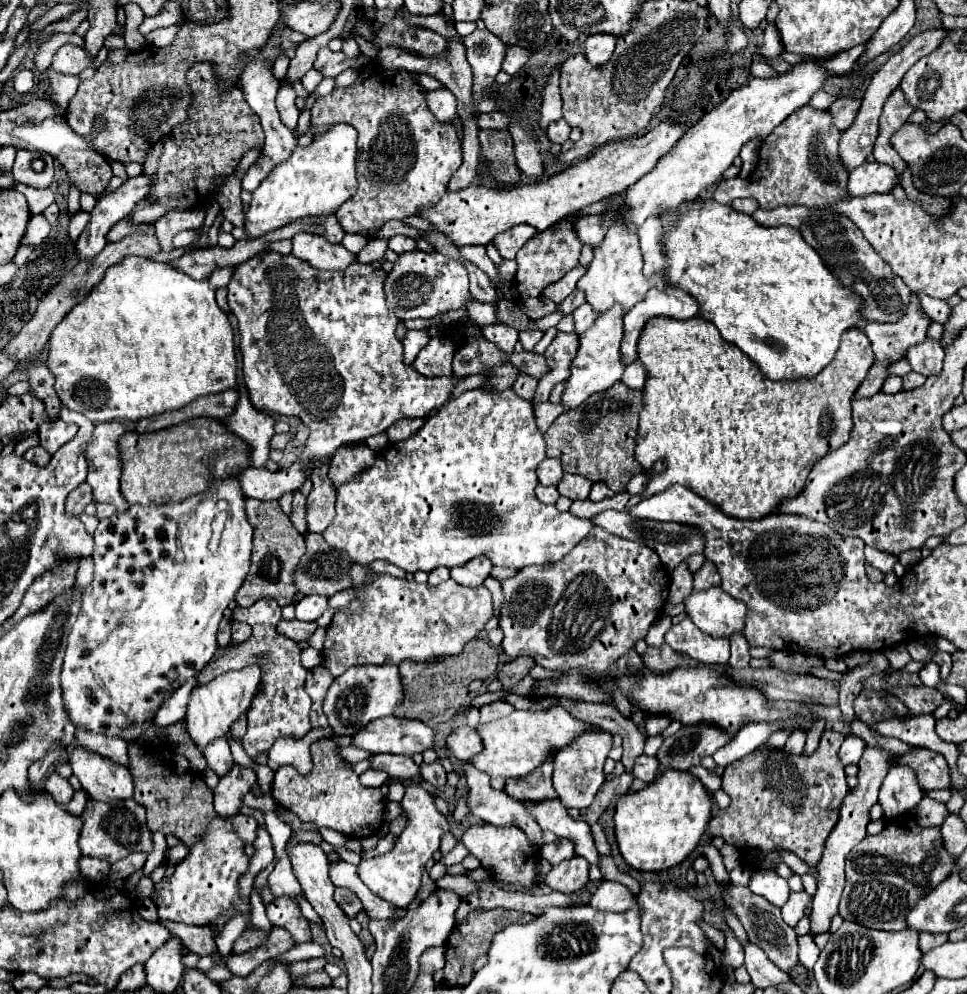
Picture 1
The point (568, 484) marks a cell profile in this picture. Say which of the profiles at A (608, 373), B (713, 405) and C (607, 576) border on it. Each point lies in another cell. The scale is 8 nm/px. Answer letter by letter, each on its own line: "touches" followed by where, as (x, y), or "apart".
A: apart
B: touches (580, 499)
C: apart

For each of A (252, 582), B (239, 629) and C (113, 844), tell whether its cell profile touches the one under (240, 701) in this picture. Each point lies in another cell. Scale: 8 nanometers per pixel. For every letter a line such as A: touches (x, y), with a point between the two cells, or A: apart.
A: apart
B: apart
C: apart

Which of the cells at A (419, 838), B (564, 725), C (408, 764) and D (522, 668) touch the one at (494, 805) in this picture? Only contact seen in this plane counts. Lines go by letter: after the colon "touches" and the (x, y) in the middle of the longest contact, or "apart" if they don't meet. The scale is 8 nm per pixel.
A: apart
B: touches (480, 769)
C: apart
D: apart

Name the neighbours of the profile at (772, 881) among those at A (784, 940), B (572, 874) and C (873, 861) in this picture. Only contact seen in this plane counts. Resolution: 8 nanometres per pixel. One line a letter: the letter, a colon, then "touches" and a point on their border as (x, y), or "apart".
A: touches (765, 897)
B: apart
C: apart

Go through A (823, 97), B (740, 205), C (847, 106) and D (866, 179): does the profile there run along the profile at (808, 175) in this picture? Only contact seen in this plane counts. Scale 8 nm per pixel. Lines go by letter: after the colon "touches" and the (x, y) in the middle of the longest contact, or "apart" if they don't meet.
A: touches (816, 108)
B: touches (746, 197)
C: touches (833, 120)
D: touches (847, 184)

